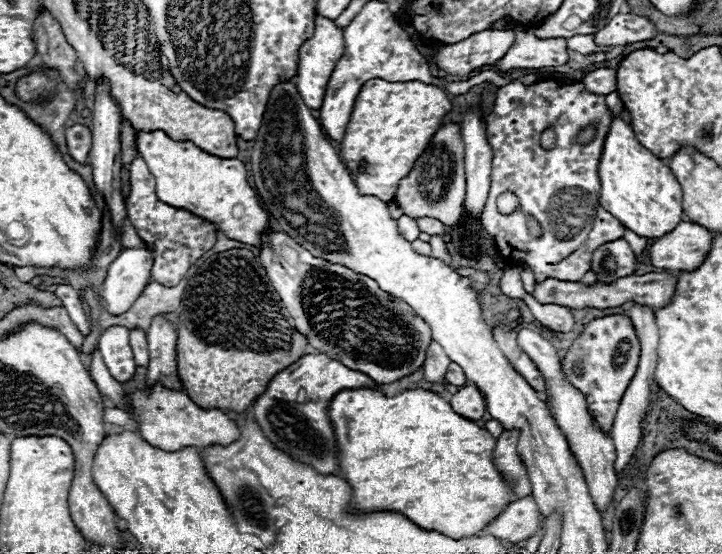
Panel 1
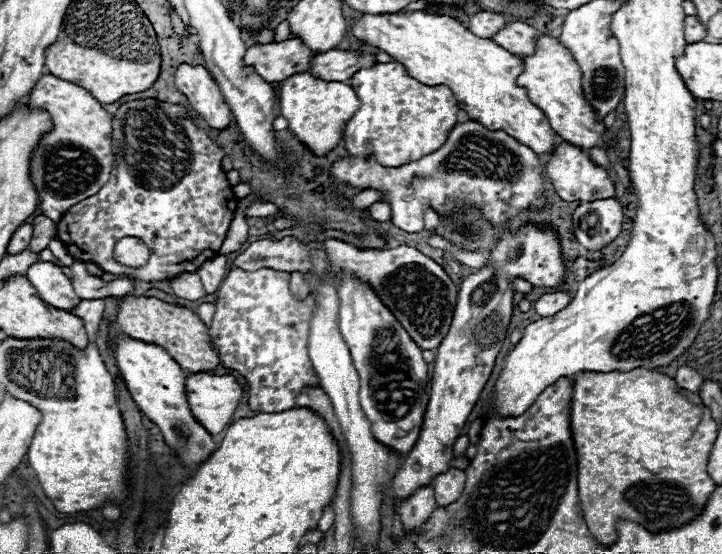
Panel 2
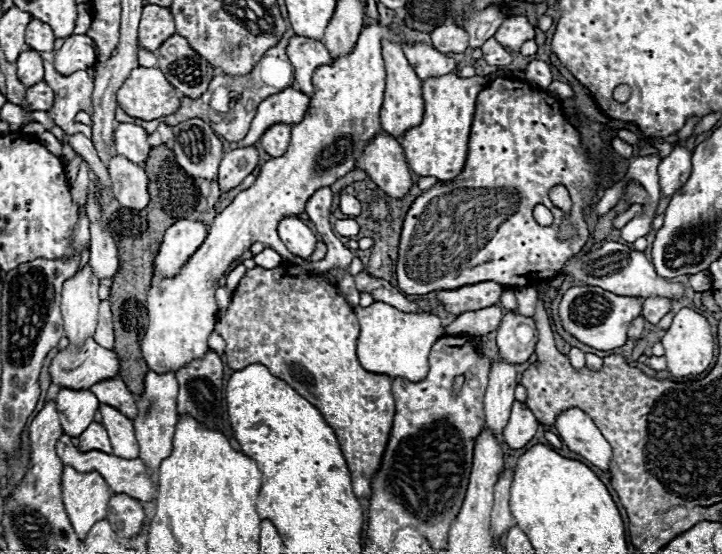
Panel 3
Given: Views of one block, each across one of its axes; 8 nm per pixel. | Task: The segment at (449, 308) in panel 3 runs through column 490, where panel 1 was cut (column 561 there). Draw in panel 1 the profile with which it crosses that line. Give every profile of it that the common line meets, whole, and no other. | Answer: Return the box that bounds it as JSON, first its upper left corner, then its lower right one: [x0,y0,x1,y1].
[532,272,678,310]

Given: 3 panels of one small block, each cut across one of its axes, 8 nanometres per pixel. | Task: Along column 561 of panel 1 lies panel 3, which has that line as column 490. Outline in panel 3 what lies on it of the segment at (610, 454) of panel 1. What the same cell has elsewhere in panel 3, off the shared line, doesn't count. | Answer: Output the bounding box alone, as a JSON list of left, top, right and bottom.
[484,358,518,438]

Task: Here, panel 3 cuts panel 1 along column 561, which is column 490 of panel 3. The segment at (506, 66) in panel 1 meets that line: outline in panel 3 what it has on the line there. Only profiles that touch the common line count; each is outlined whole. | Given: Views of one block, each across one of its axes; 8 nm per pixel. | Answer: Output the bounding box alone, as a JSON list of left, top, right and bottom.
[482,38,512,66]

